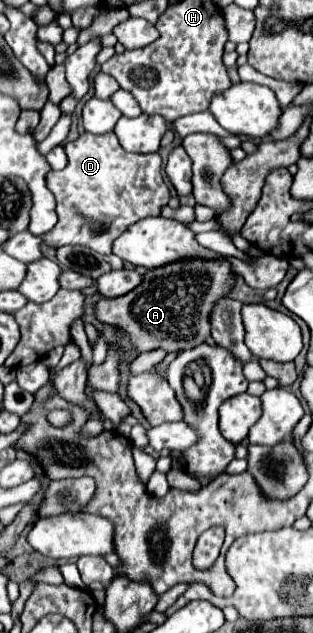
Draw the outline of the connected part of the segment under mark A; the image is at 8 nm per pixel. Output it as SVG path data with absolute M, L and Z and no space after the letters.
M177 260L163 268L145 270L139 288L127 292L127 296L99 298L95 304L95 318L127 334L137 354L157 348L167 354L179 354L207 342L211 336L209 316L213 306L233 290L235 280L237 276L231 272L227 260Z

